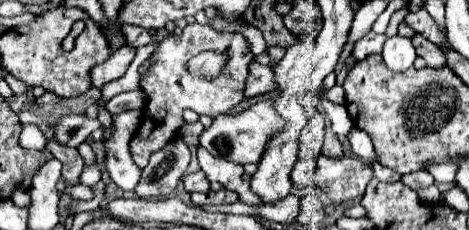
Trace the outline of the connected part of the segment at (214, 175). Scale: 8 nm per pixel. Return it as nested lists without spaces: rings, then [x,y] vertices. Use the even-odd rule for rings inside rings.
[[[203,147],[197,149],[197,159],[199,159],[199,167],[203,169],[203,173],[207,175],[209,181],[217,181],[223,187],[235,191],[239,195],[239,201],[243,201],[247,205],[263,203],[261,197],[251,191],[249,181],[243,181],[243,165],[237,165],[237,163],[231,163],[225,159],[217,159]]]

